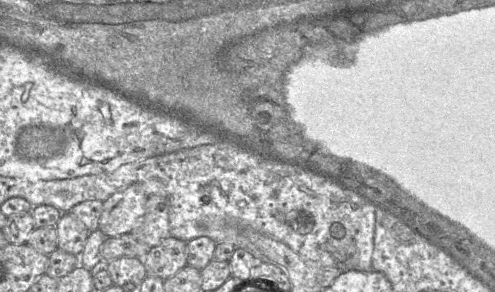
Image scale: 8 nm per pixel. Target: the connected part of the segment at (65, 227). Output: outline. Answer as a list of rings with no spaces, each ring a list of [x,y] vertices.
[[[66,212],[57,222],[56,230],[58,249],[80,257],[90,234],[84,223],[72,213]]]

